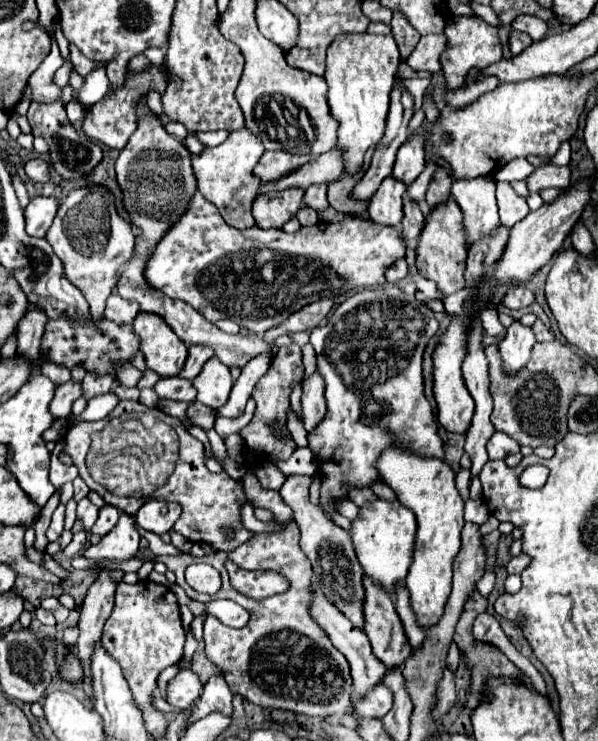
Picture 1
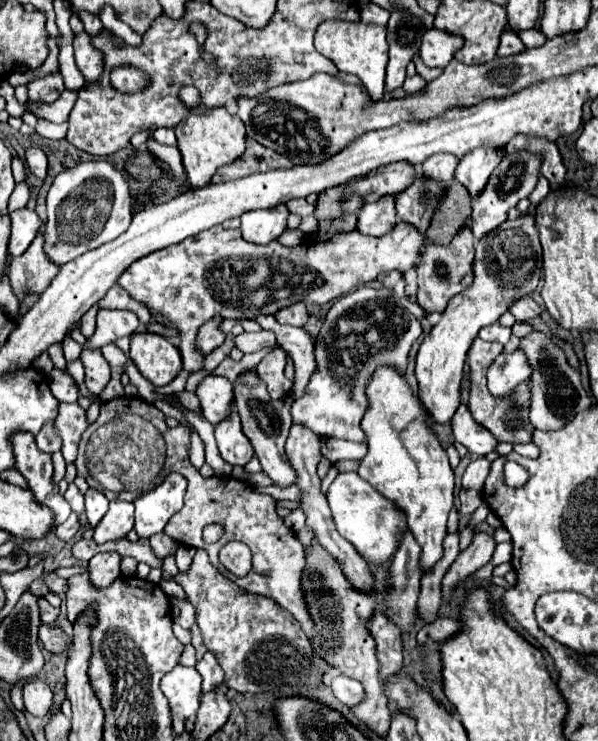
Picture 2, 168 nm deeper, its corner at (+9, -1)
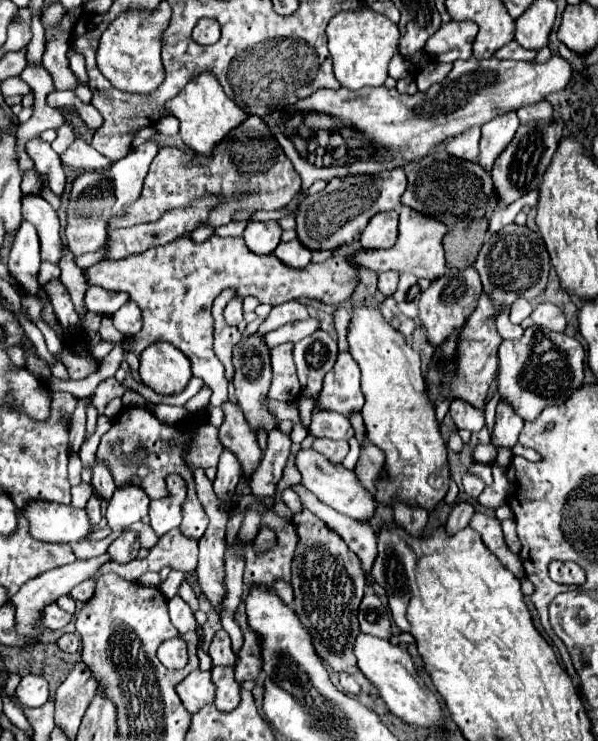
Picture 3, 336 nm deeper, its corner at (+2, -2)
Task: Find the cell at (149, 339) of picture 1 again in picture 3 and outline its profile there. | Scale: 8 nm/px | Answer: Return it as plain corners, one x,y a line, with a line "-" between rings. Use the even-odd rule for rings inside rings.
157,343
141,353
141,381
159,395
177,395
185,389
191,375
191,363
171,343

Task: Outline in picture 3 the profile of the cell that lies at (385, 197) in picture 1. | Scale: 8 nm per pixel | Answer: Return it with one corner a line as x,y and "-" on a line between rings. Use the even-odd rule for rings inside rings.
397,211
377,213
365,231
361,233
359,243
363,249
389,249
397,241

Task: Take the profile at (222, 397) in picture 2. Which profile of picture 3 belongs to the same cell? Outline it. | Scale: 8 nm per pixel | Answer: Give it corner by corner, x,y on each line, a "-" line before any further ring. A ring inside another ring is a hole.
227,401
223,405
223,413
225,423
219,427
219,439
229,451
233,451
233,455
237,455
243,469
243,477
249,479
259,467
263,451
259,449
257,437
251,431
249,423
245,423
245,415
241,415
241,409
235,403

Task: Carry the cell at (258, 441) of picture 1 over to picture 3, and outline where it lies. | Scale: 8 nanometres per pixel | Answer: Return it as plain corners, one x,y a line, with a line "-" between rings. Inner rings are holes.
283,343
271,349
273,381
269,387
269,397
277,401
293,403
301,395
301,385
293,363
293,343

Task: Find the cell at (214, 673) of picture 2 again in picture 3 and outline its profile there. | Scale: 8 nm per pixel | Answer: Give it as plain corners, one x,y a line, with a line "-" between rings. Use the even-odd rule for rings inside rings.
221,629
215,633
213,641
211,641
211,647
209,647
209,655
213,659
213,665
235,665
235,653
231,649
231,639
229,635

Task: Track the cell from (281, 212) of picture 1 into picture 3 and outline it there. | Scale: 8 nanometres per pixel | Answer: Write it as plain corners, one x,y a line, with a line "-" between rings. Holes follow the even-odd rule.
275,221
269,223
247,223
243,231
243,239
249,247
249,251
257,255
269,255
279,245
281,227

